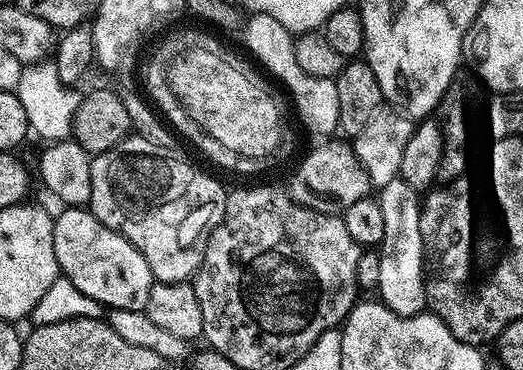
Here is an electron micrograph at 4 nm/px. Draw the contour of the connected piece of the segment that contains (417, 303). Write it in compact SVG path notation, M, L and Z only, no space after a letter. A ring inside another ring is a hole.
M395 177L378 191L377 201L385 220L385 236L377 247L379 253L379 294L384 306L403 318L424 313L427 305L427 284L423 265L423 241L419 227L421 194L418 189Z

